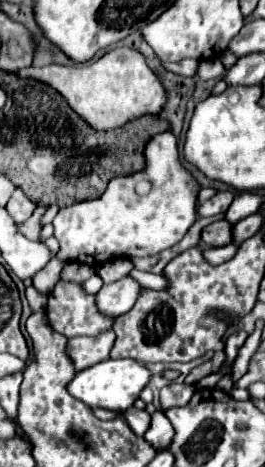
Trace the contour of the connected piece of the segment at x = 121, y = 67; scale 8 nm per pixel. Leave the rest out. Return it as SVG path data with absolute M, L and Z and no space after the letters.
M116 47L104 53L98 61L80 65L46 65L46 67L26 67L18 71L20 77L32 77L54 87L68 105L94 129L116 129L128 121L138 119L146 113L160 113L166 105L166 87L160 77L146 65L140 51L128 47Z

